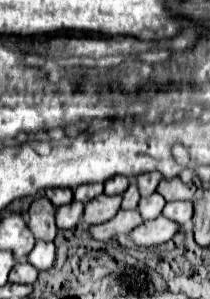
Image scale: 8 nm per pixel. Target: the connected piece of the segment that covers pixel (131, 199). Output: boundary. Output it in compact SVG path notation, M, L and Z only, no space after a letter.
M131 180L131 184L129 184L129 188L123 192L123 204L121 204L121 208L129 208L129 210L133 210L133 208L137 208L137 204L139 204L139 188L137 188L137 184Z

